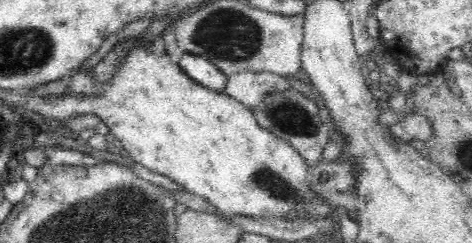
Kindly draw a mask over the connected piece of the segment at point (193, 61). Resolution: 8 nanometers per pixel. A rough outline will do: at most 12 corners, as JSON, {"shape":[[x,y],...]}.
{"shape":[[179,53],[182,69],[208,89],[225,91],[229,76],[205,57]]}

